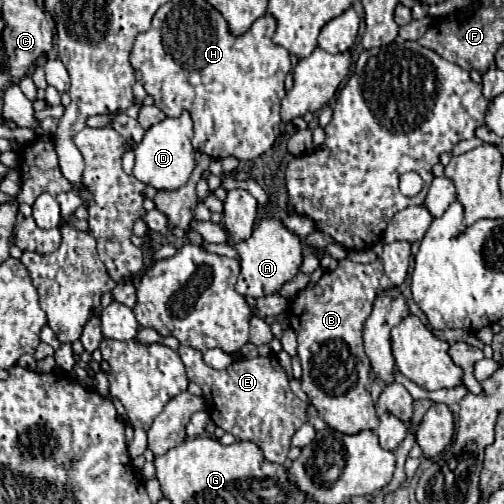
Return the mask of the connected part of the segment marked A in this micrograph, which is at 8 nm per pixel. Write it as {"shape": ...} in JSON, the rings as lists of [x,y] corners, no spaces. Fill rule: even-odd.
{"shape":[[[262,219],[260,225],[254,229],[252,237],[236,243],[234,245],[238,255],[240,255],[240,263],[242,263],[242,271],[236,283],[236,291],[244,297],[266,297],[266,295],[274,295],[278,293],[278,289],[290,281],[292,277],[296,277],[296,273],[300,271],[302,265],[302,241],[290,233],[282,221],[276,219]]]}

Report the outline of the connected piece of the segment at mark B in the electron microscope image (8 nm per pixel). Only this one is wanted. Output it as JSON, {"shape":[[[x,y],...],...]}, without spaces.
{"shape":[[[348,259],[338,261],[338,267],[334,271],[328,271],[322,275],[316,287],[302,289],[292,303],[288,305],[288,319],[292,329],[298,335],[298,357],[302,361],[302,389],[310,399],[310,405],[316,407],[318,415],[324,419],[324,423],[344,435],[356,435],[364,429],[374,431],[378,427],[378,415],[374,409],[374,401],[370,397],[370,361],[362,347],[362,331],[364,321],[372,313],[372,301],[376,299],[380,277],[382,277],[382,263],[376,259],[374,263],[360,265],[352,263]]]}

